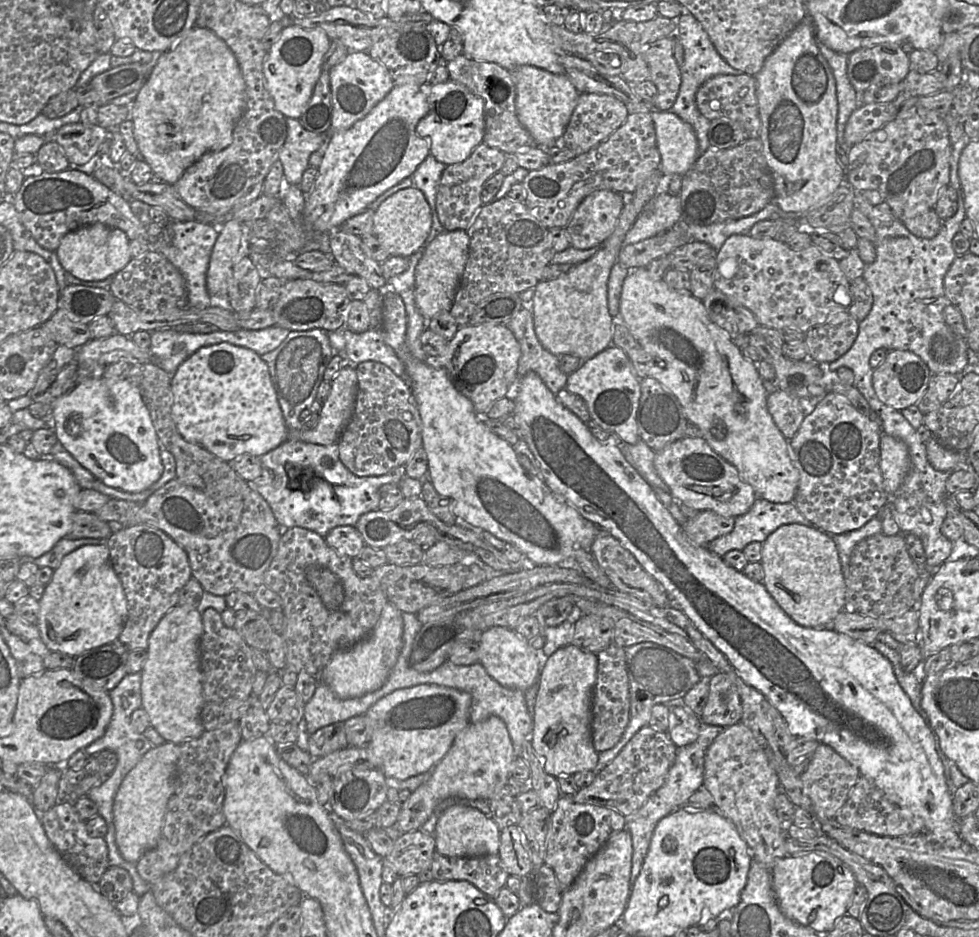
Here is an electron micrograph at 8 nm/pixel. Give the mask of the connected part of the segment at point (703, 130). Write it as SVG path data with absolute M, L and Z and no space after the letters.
M685 11L676 19L676 22L677 31L675 37L680 41L684 48L684 62L680 66L681 85L679 93L674 105L669 111L692 126L697 137L699 155L701 155L710 147L707 136L710 120L703 116L697 108L696 93L700 86L713 76L739 75L742 72L731 67L722 58L703 26L692 14Z

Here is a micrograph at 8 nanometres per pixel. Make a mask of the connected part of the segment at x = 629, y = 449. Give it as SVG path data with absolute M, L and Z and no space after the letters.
M639 439L635 444L622 443L618 446L626 460L652 487L661 488L670 493L667 484L658 476L654 468L655 451Z

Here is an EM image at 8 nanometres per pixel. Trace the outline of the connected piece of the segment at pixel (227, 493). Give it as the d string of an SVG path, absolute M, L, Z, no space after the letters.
M151 362L133 364L128 380L139 389L148 408L159 441L160 451L167 450L175 458L176 479L202 491L212 499L224 499L240 495L250 487L250 484L235 472L230 463L219 459L200 445L186 441L180 435L171 416L173 404L171 379L164 370Z

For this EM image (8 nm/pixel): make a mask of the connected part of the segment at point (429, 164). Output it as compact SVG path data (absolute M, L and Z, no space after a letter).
M430 153L413 174L414 187L423 192L432 214L432 227L424 246L429 246L436 236L445 231L438 218L436 198L440 179L446 166Z

